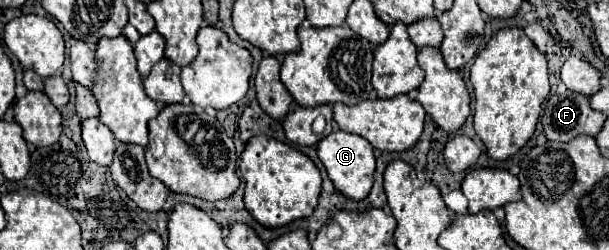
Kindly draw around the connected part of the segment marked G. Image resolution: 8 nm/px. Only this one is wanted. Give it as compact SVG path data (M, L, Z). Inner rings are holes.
M337 129L329 137L325 137L325 141L321 141L321 145L317 145L317 155L319 155L321 163L325 165L327 175L339 193L343 193L345 197L349 197L353 201L363 201L369 195L369 191L373 187L375 153L373 153L373 147L363 137Z

